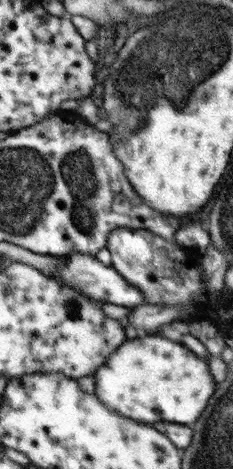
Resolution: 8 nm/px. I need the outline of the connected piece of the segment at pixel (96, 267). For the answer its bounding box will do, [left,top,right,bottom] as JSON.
[52,252,145,309]

